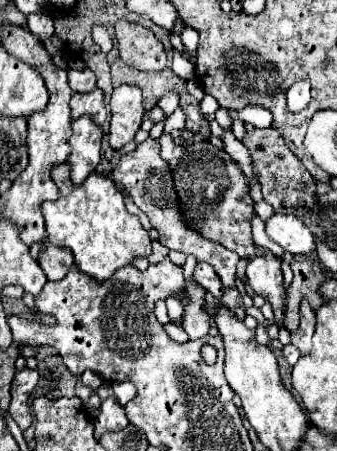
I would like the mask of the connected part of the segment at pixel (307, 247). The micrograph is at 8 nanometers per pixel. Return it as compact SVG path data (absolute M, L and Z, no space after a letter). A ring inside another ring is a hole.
M273 214L269 220L265 220L265 232L285 252L307 256L315 250L315 236L309 232L303 220L293 214Z

